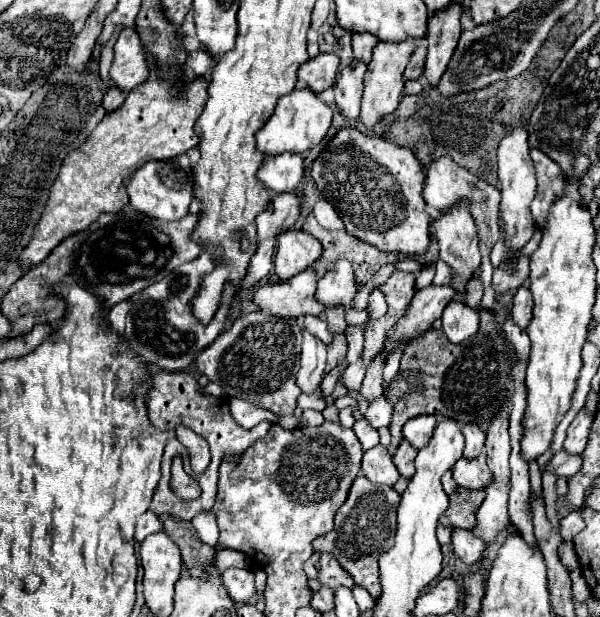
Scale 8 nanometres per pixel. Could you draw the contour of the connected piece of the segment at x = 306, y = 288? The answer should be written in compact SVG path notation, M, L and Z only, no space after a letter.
M304 270L288 282L266 284L256 290L254 302L262 312L282 316L282 318L298 318L298 316L320 316L324 306L314 298L316 292L316 272Z

